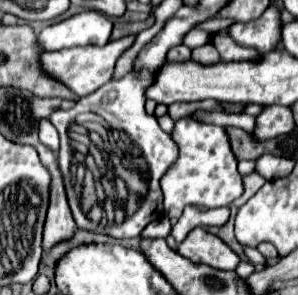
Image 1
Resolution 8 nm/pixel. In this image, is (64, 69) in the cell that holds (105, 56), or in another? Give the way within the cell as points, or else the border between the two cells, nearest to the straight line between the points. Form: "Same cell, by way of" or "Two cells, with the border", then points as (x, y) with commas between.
Same cell, by way of (84, 71)

